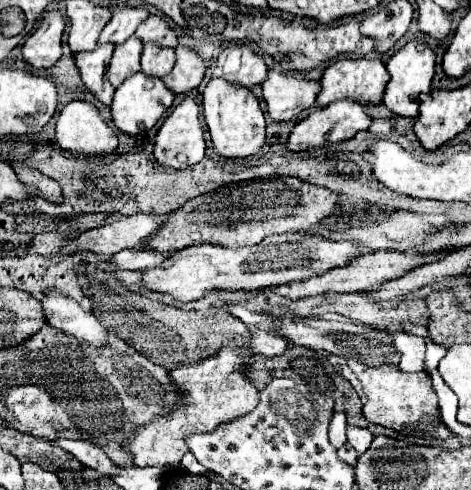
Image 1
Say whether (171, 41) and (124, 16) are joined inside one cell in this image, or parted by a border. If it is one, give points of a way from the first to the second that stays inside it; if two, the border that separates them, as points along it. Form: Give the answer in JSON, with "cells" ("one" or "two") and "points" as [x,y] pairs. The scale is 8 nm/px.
{"cells":"two","points":[[134,36],[137,27],[139,27],[139,25],[141,25],[143,21],[146,21],[150,17],[150,15]]}

